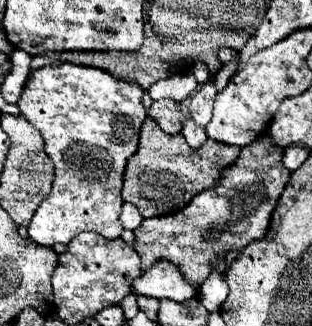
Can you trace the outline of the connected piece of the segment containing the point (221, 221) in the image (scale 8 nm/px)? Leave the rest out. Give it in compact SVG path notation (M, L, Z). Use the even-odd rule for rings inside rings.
M268 132L260 134L260 138L240 150L234 164L222 170L214 188L196 194L190 204L174 214L142 220L134 232L142 270L148 270L154 258L168 258L180 266L182 274L196 288L208 278L210 264L216 264L220 272L226 272L246 244L266 234L270 214L276 208L288 178L290 170L282 162L280 146L272 144Z

